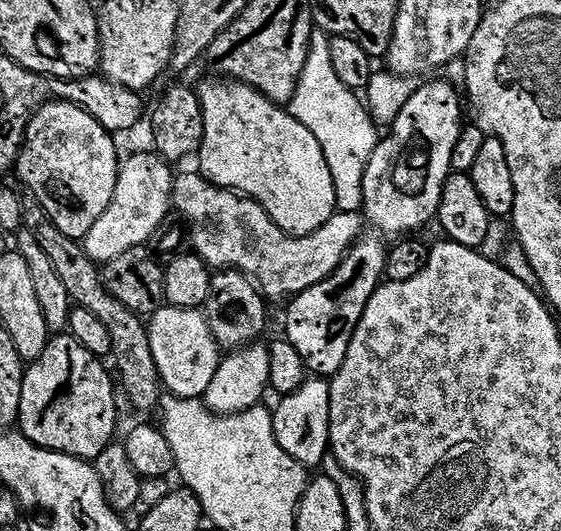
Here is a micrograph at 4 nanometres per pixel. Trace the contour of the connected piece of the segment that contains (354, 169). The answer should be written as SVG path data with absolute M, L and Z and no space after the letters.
M325 34L312 37L309 51L304 53L299 64L291 111L299 122L303 122L303 126L307 126L307 130L311 130L311 134L315 134L315 142L319 142L323 150L323 158L327 158L337 195L337 208L342 212L356 212L363 204L363 178L379 143L379 128L362 97L353 89L343 86L339 74L335 74L329 41L330 37Z

